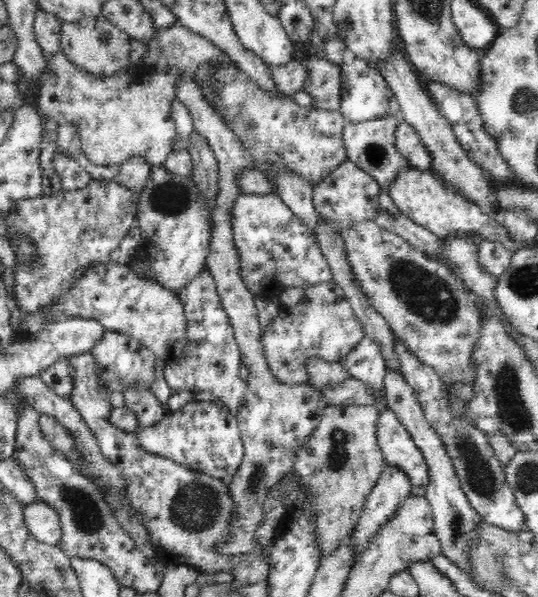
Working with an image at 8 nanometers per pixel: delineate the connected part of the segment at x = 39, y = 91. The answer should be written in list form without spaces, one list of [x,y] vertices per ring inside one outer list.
[[[176,22],[158,29],[156,36],[146,45],[144,58],[134,67],[130,63],[127,69],[116,71],[114,75],[100,79],[85,74],[62,52],[50,55],[45,66],[45,75],[39,78],[33,105],[46,118],[60,124],[69,124],[79,128],[84,156],[100,167],[118,167],[132,157],[144,157],[151,167],[165,165],[172,153],[171,144],[177,136],[175,123],[170,114],[170,104],[176,100],[176,82],[180,76],[193,78],[200,64],[210,61],[234,63],[231,57],[220,50],[211,40],[192,32]]]

